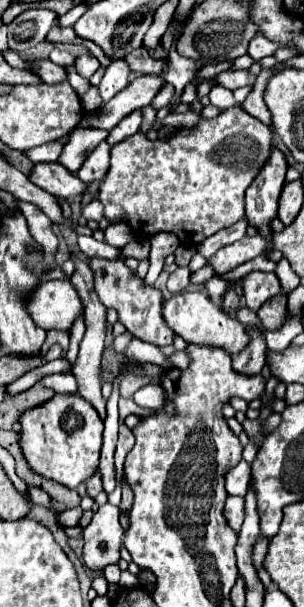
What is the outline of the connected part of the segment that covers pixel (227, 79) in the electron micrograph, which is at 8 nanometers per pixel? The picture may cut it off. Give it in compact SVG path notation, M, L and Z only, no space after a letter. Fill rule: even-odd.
M233 69L233 71L223 71L214 78L215 84L227 89L237 89L237 87L253 87L255 75L245 69Z

